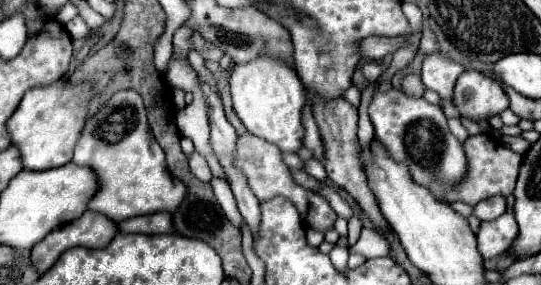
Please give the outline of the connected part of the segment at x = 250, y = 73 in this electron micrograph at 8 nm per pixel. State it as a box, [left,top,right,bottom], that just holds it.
[230,56,306,152]

